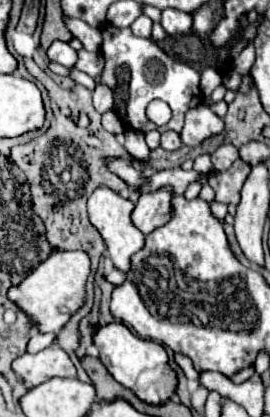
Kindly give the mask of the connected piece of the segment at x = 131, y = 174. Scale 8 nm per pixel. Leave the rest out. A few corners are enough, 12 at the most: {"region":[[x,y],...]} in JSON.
{"region":[[108,158],[108,168],[128,182],[130,188],[142,186],[148,178],[122,158]]}

